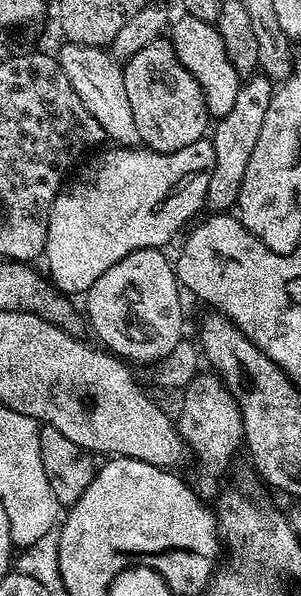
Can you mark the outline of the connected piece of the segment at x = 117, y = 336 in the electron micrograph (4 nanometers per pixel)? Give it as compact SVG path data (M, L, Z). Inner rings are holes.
M158 248L134 250L110 266L86 293L86 320L91 331L96 331L95 339L125 361L158 361L174 350L185 335L184 308L180 305L182 285L176 278L173 261L164 254Z

